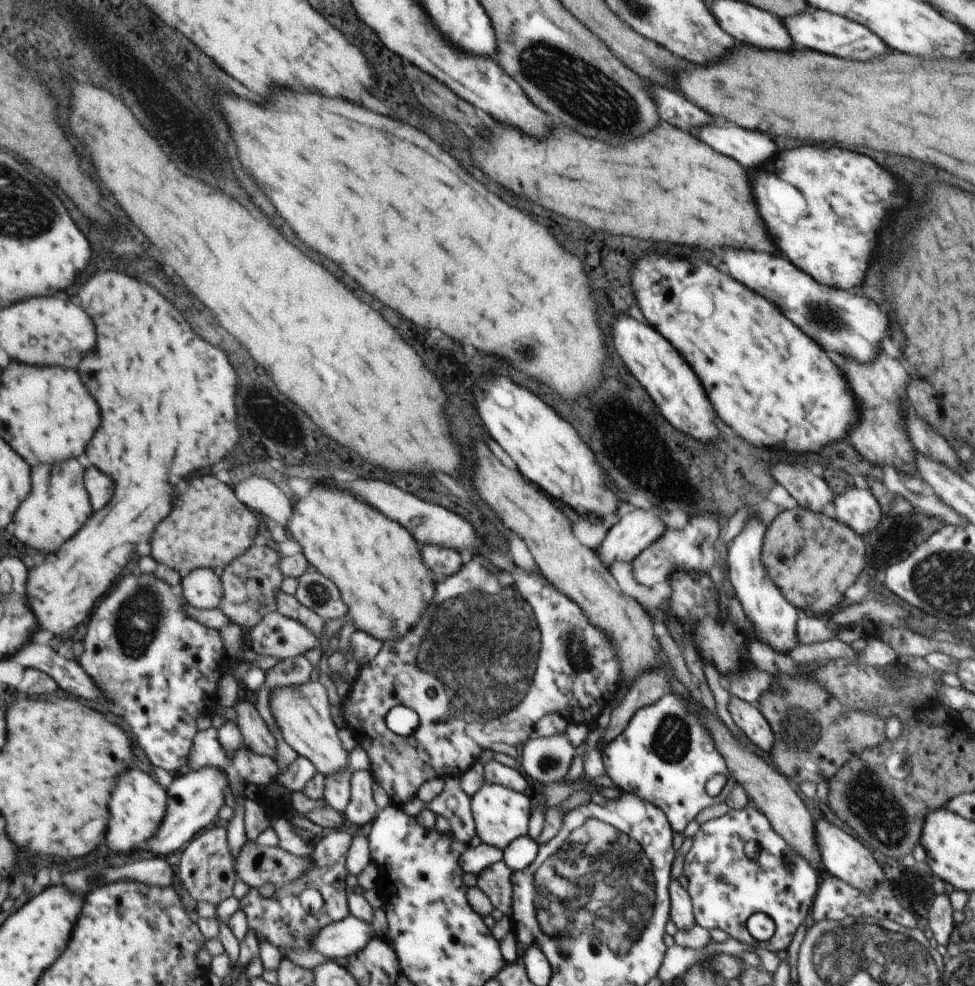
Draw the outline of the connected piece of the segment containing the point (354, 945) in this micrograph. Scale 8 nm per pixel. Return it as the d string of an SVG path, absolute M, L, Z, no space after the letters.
M349 915L325 927L314 937L312 948L329 958L350 957L361 950L373 935L371 926L364 920Z

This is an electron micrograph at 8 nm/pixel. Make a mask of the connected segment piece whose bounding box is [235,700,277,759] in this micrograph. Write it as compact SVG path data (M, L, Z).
M236 701L235 711L239 716L239 729L244 745L253 748L259 754L277 758L277 738L266 726L267 722L251 702Z

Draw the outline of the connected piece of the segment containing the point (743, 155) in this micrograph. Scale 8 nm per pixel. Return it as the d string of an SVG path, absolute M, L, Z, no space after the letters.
M719 120L707 128L699 130L699 140L705 140L705 144L713 144L717 152L725 152L725 156L733 156L739 164L745 164L745 168L759 168L763 162L773 158L775 144L757 132L747 132L741 128L729 128L723 126Z

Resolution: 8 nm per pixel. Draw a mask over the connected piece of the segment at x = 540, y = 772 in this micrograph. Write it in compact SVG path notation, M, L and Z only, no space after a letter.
M563 735L540 737L527 740L518 750L519 770L543 786L547 782L563 782L573 758L573 745Z

